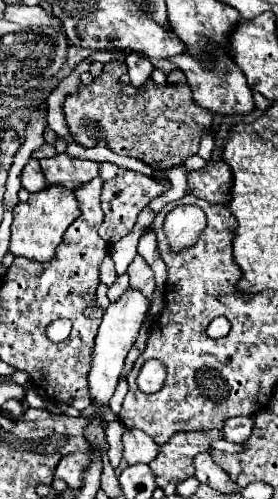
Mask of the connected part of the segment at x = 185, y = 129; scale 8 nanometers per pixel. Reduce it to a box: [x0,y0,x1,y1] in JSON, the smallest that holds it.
[63,62,211,170]

